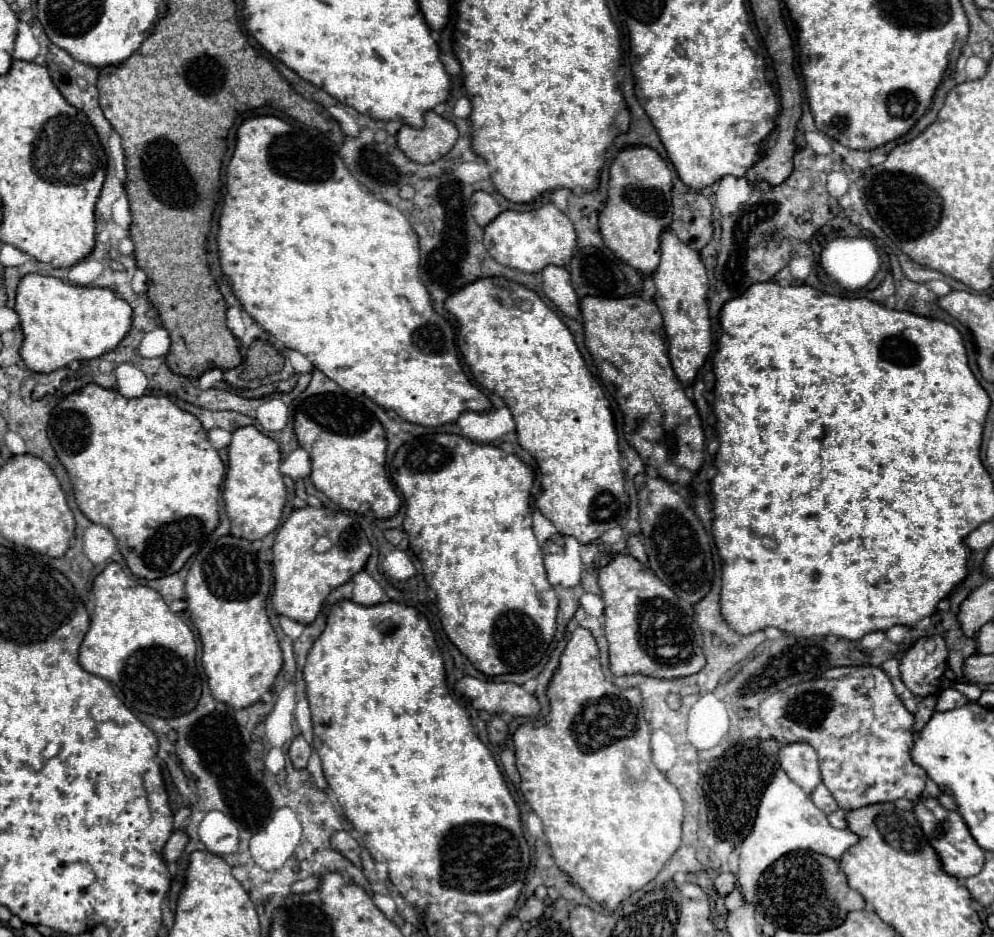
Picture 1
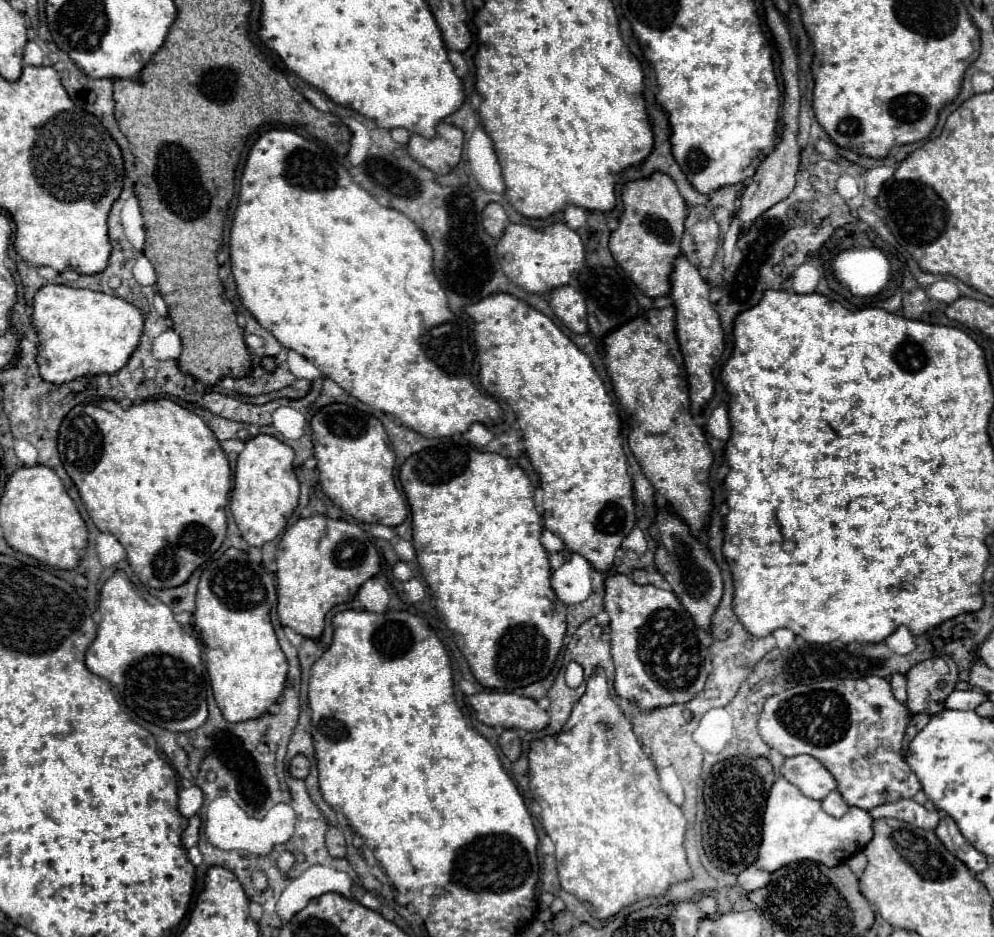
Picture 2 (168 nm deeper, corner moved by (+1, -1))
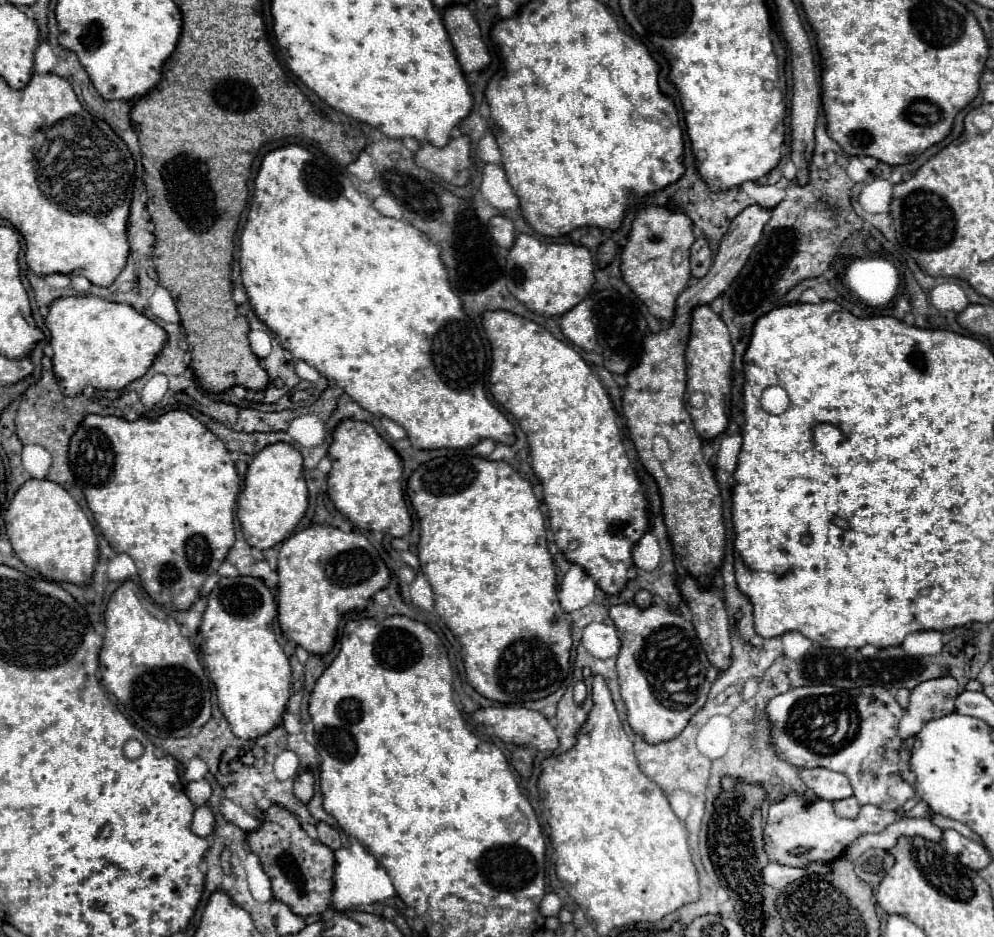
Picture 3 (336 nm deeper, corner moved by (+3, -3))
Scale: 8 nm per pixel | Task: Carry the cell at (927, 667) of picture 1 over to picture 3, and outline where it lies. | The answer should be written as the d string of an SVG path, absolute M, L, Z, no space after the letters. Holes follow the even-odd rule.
M950 675L942 679L928 679L910 691L910 703L900 719L898 733L902 739L916 735L924 723L954 713L954 699L958 695L958 683Z

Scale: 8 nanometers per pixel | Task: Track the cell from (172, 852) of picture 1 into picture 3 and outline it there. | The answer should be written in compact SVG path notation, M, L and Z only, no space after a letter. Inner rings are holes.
M198 807L194 811L194 819L192 819L192 833L198 837L208 837L214 829L214 815L210 811L210 807Z

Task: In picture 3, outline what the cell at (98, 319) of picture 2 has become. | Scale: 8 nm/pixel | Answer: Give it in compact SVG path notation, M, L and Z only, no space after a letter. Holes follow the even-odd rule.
M60 297L52 301L48 309L44 323L50 331L50 347L54 349L54 375L64 395L78 395L84 387L124 389L150 369L166 341L164 329L134 307L102 297Z

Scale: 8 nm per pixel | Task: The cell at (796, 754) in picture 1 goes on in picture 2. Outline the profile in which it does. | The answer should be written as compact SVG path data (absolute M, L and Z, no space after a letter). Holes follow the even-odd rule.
M808 755L786 759L782 775L812 799L824 799L838 787L834 775L820 761Z

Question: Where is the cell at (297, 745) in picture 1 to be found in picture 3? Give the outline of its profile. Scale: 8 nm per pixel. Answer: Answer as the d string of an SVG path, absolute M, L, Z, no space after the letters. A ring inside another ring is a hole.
M300 771L298 775L296 775L296 779L294 779L294 795L300 799L300 801L304 801L304 803L308 803L310 801L310 797L312 797L312 791L314 791L314 777L312 777L312 771Z

